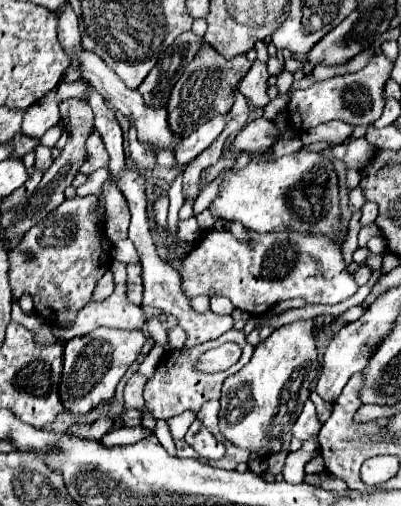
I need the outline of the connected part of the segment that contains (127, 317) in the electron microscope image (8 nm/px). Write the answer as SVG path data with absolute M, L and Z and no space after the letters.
M112 262L112 274L114 274L114 294L110 298L106 298L106 302L90 302L80 310L74 318L74 322L70 322L70 326L67 326L64 322L50 323L50 328L56 336L56 340L70 340L70 338L76 338L76 336L86 336L90 334L92 330L100 328L100 326L106 326L106 328L120 328L120 330L142 330L142 326L146 324L146 314L142 310L142 306L136 306L132 304L128 298L126 298L126 264L122 262Z

